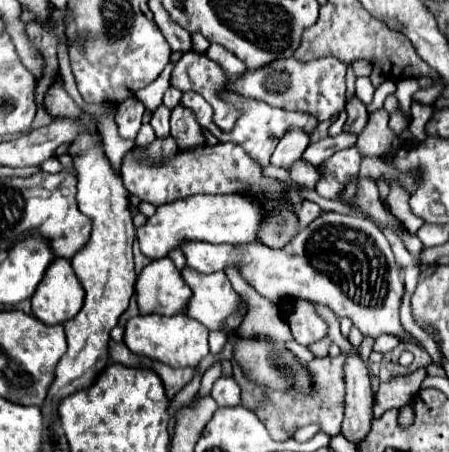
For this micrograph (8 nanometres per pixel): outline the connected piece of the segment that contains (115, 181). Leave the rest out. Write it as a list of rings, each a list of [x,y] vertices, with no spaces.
[[[81,131],[77,139],[69,143],[67,155],[71,155],[73,167],[77,171],[79,209],[81,213],[91,217],[93,229],[85,247],[77,251],[77,255],[71,259],[73,269],[79,281],[83,283],[87,295],[85,295],[85,305],[77,313],[77,317],[65,323],[69,349],[57,365],[57,377],[49,389],[49,397],[45,405],[41,407],[49,427],[57,419],[59,401],[67,397],[71,391],[89,387],[93,379],[99,375],[99,371],[107,365],[109,331],[117,325],[121,313],[127,309],[137,279],[133,265],[135,227],[133,227],[133,215],[129,211],[129,191],[125,191],[119,171],[107,159],[101,137],[91,131]]]

